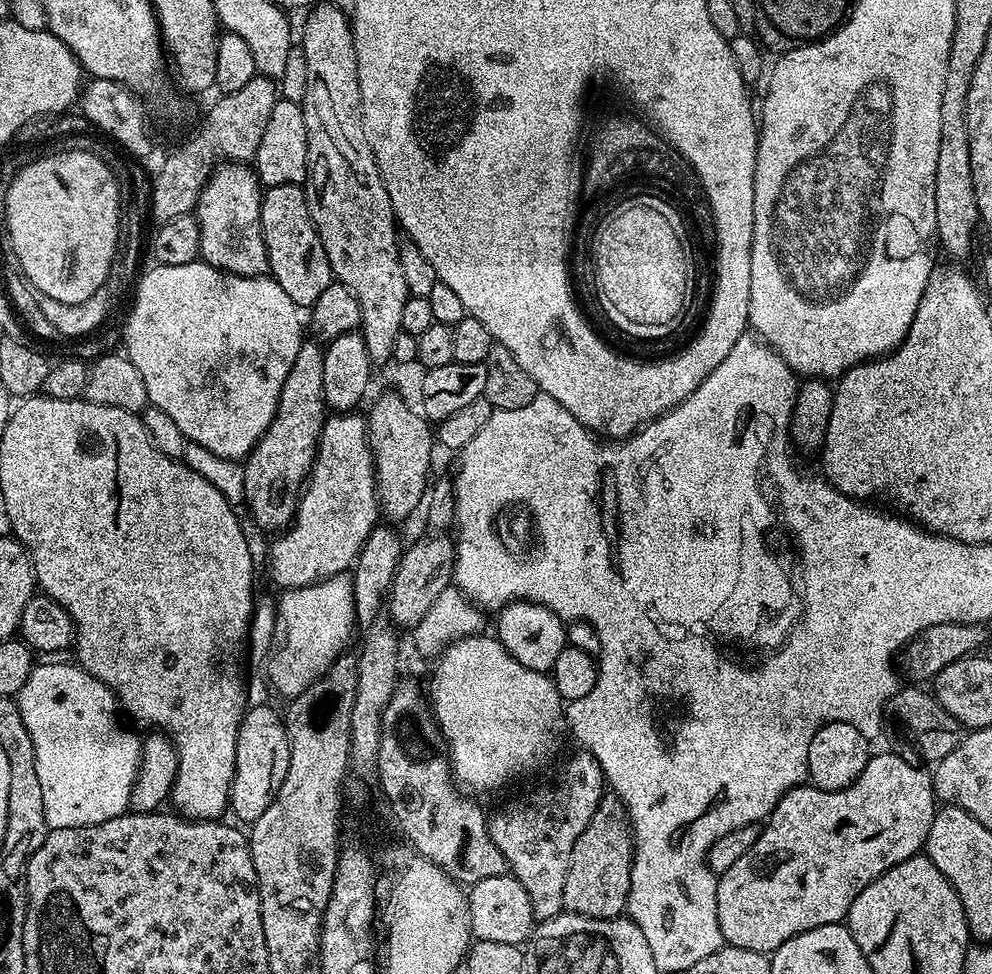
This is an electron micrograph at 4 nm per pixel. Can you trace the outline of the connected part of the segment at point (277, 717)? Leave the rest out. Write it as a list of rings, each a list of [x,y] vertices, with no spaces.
[[[255,704],[245,711],[238,726],[234,750],[234,778],[228,795],[230,812],[244,826],[250,826],[255,820],[262,818],[266,806],[270,806],[270,802],[276,800],[278,790],[282,790],[286,770],[290,770],[290,742],[284,729],[283,715],[279,711],[276,713],[268,704]]]

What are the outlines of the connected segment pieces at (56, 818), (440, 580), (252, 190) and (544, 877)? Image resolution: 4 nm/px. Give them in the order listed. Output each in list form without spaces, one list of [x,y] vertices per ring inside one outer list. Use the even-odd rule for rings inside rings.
[[[75,662],[37,663],[14,699],[18,710],[22,710],[22,722],[26,722],[30,742],[34,744],[34,766],[42,786],[42,810],[49,829],[110,822],[110,818],[118,818],[129,811],[130,794],[140,768],[142,740],[131,732],[131,727],[128,729],[120,725],[122,716],[118,711],[116,696],[105,684],[98,682],[98,678]]]
[[[430,534],[425,537],[405,549],[392,580],[386,610],[390,612],[389,619],[401,629],[413,630],[438,596],[449,588],[454,578],[455,541],[446,534]]]
[[[224,162],[213,167],[194,209],[200,234],[199,259],[235,276],[263,276],[268,272],[260,221],[261,195],[262,185],[251,167],[240,162]]]
[[[587,750],[577,753],[569,758],[553,784],[502,805],[488,820],[490,838],[502,850],[510,875],[522,882],[526,894],[530,894],[532,915],[537,921],[549,920],[564,911],[562,889],[566,886],[566,870],[570,870],[574,842],[578,842],[578,834],[586,830],[600,799],[606,795],[604,771],[596,759]]]

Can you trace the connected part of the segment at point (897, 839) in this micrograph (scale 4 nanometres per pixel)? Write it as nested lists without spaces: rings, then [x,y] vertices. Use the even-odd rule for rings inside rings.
[[[892,752],[869,755],[862,774],[848,788],[827,792],[815,786],[791,788],[774,806],[760,829],[758,842],[716,881],[718,926],[725,945],[771,954],[782,942],[818,926],[839,924],[850,906],[874,878],[906,862],[923,849],[930,822],[938,811],[932,772],[915,768]]]

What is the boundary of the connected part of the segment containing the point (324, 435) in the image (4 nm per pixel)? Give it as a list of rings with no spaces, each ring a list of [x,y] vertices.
[[[332,414],[324,421],[316,447],[316,458],[299,495],[295,516],[276,536],[277,540],[271,541],[268,549],[266,568],[272,571],[272,580],[277,584],[277,589],[310,586],[319,580],[347,573],[355,565],[366,538],[377,527],[381,510],[376,498],[376,467],[368,445],[368,421],[363,415],[356,415]]]

